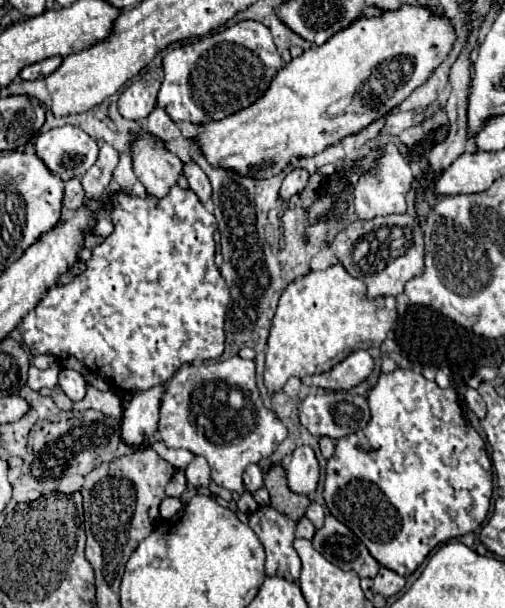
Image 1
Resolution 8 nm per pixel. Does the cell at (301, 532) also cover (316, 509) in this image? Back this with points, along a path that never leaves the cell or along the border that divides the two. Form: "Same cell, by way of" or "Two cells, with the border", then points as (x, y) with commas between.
Two cells, with the border (305, 517), (308, 518), (308, 520), (310, 520), (310, 522), (312, 522), (312, 524), (314, 525), (314, 528), (317, 529)

